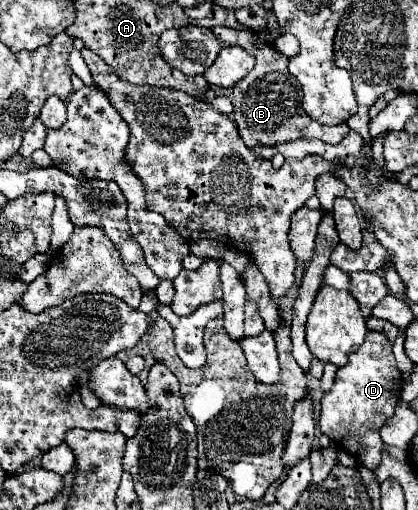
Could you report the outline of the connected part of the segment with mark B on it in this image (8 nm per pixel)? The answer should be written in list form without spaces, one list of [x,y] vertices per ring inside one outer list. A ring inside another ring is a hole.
[[[216,26],[214,36],[220,42],[232,42],[256,58],[256,66],[252,72],[242,78],[240,82],[234,84],[234,124],[240,132],[240,138],[248,148],[254,146],[274,146],[278,142],[290,142],[294,138],[318,138],[328,144],[338,144],[342,138],[350,132],[346,124],[338,126],[322,126],[320,122],[312,120],[304,108],[300,108],[300,84],[292,74],[286,70],[288,68],[288,58],[280,54],[272,44],[262,44],[256,46],[256,32],[248,32],[244,28],[228,28],[228,26]]]

